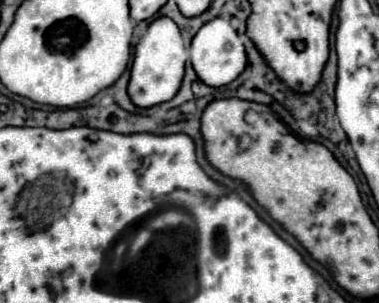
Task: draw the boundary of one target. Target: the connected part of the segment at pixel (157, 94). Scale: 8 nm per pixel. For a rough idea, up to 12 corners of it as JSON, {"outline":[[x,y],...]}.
{"outline":[[155,19],[135,47],[127,93],[145,109],[183,81],[179,27]]}

